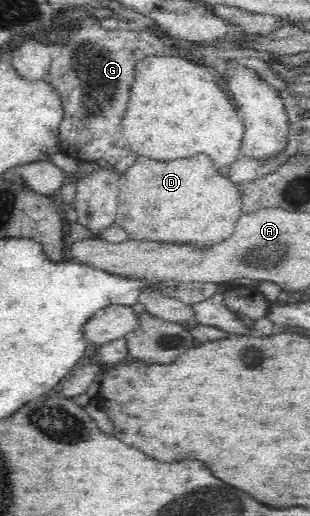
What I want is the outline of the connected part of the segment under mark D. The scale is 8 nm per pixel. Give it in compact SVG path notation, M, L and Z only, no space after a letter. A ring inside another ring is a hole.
M206 153L173 160L155 160L138 156L119 183L119 208L115 223L123 227L130 240L150 240L162 243L189 243L197 247L216 245L230 237L240 219L242 202L240 189L229 177L218 173L214 161Z

